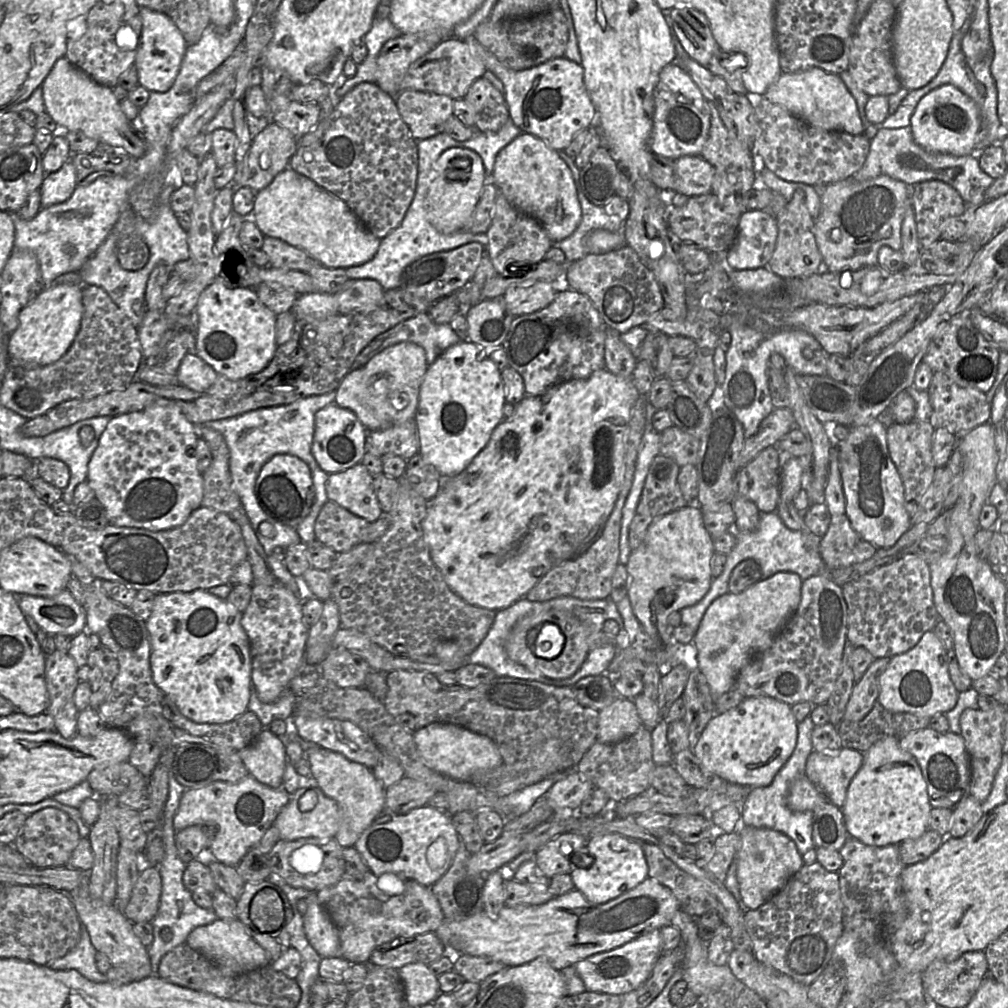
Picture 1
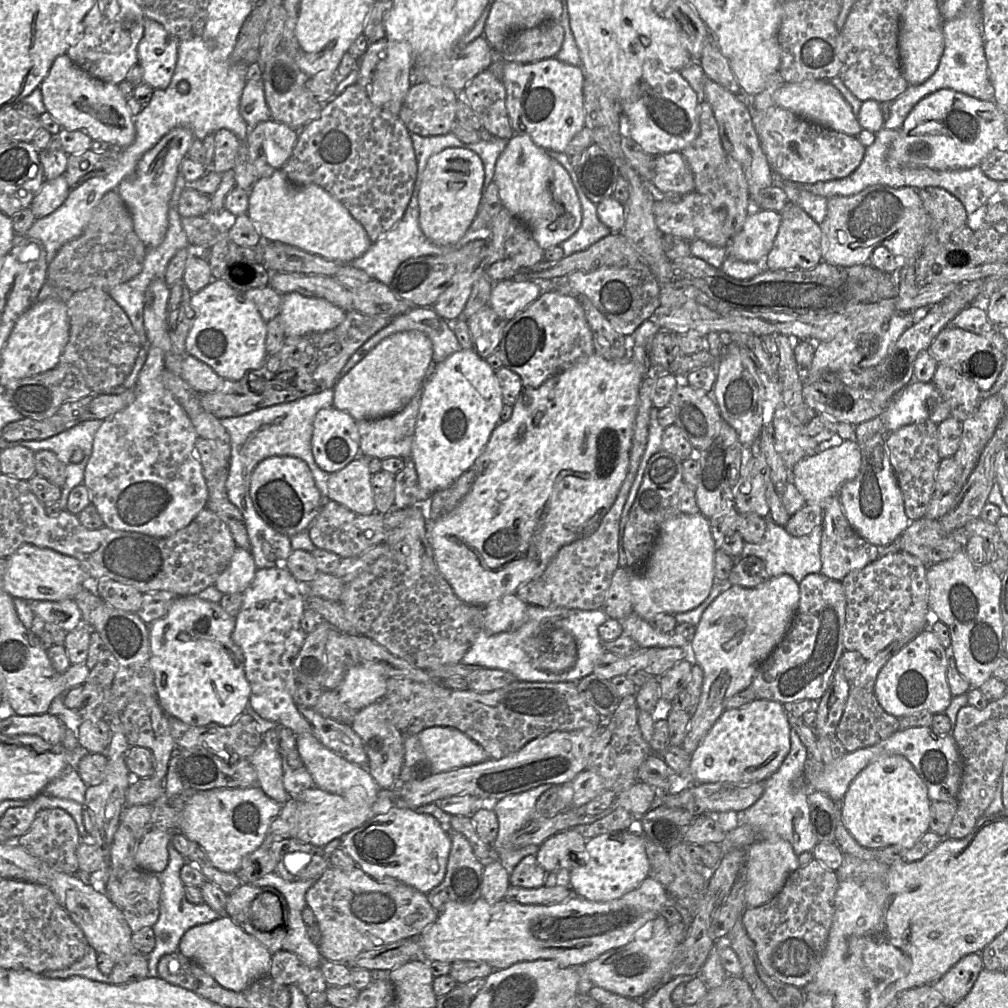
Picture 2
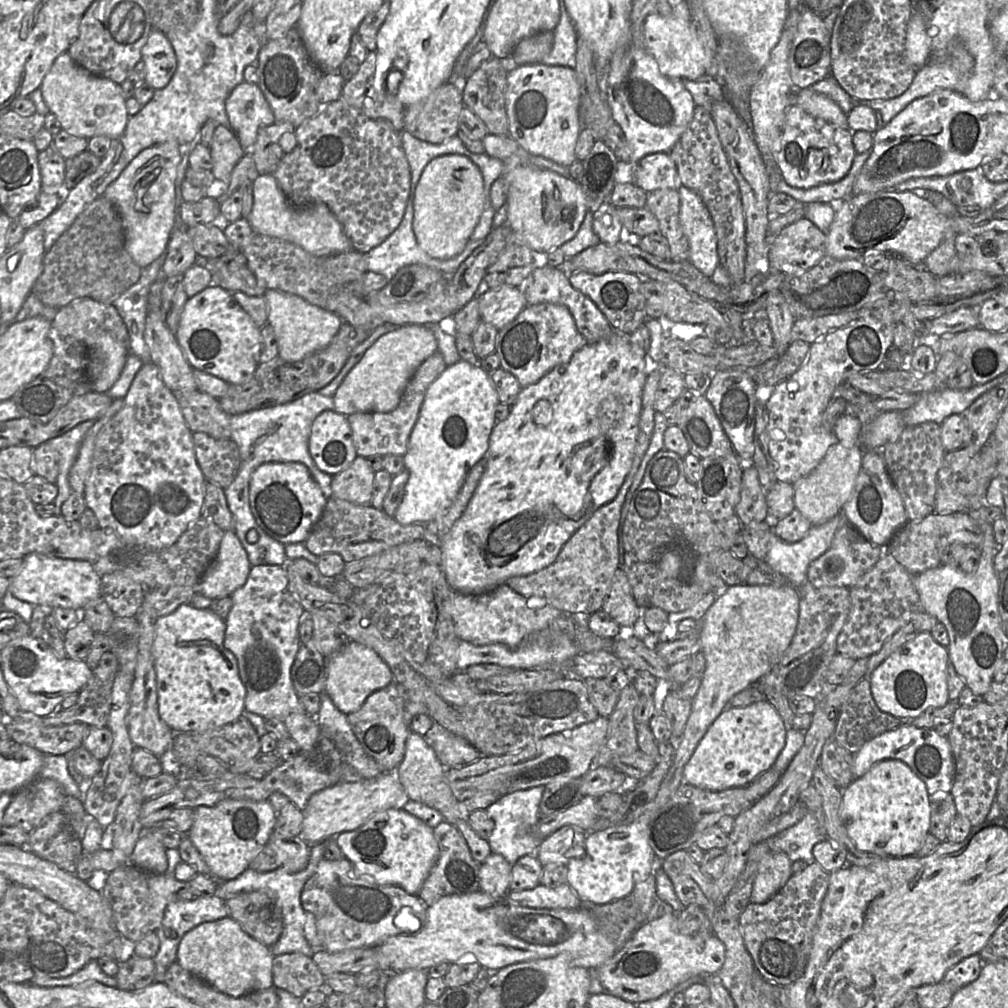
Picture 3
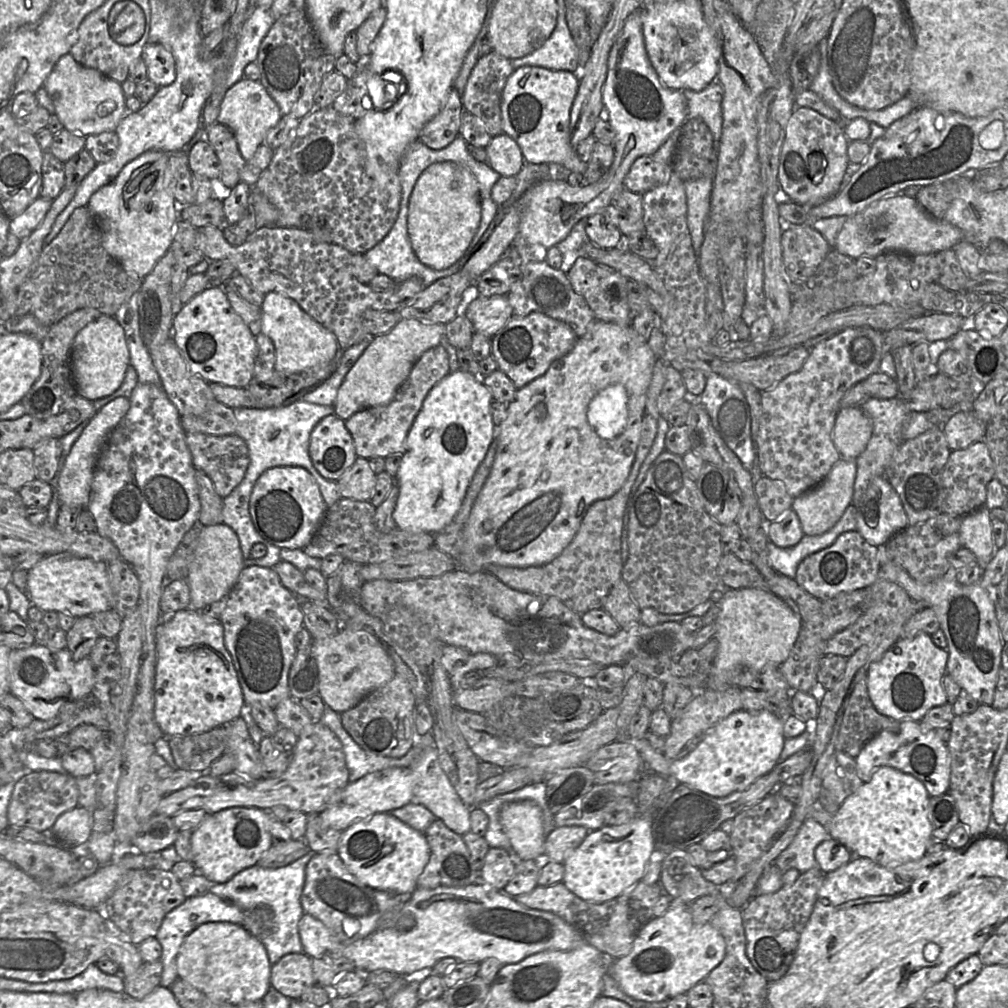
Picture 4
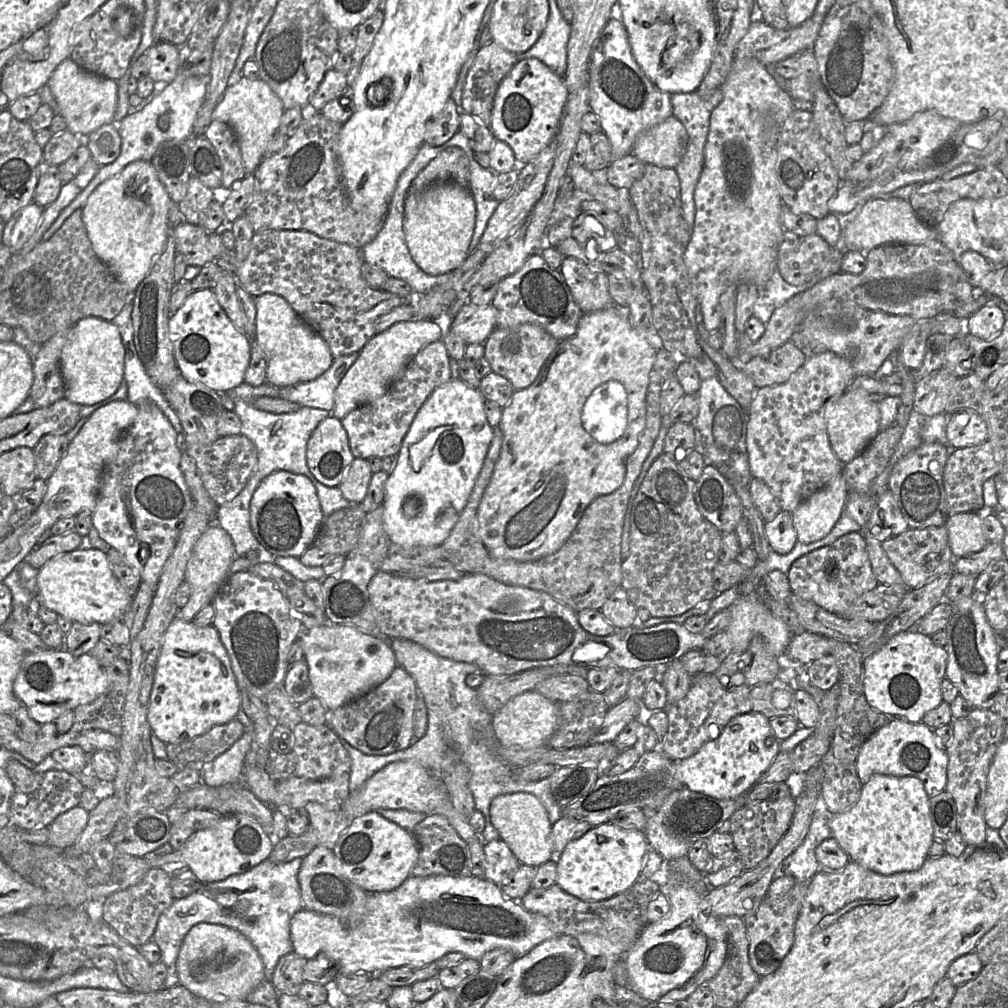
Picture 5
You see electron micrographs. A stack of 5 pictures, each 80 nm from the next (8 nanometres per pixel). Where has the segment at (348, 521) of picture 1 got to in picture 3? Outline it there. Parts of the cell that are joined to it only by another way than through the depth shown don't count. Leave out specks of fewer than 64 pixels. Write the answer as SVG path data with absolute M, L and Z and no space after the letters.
M331 497L327 499L320 519L304 543L317 557L326 553L337 553L348 563L416 540L425 540L425 525L401 525L383 510L375 509L371 505L357 505Z

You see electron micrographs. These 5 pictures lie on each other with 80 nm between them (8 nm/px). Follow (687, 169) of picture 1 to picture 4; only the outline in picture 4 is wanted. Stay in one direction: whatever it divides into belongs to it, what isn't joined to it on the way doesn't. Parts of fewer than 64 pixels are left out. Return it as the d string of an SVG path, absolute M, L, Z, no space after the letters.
M651 155L637 158L623 181L623 188L643 194L649 189L667 182L673 174L672 165L654 160Z

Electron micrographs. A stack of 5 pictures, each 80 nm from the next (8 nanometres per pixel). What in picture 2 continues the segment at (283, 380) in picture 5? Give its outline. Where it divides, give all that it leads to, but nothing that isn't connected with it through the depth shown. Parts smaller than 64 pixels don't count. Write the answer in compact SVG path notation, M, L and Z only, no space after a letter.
M291 292L284 293L279 316L289 337L333 329L343 322L346 312L326 299Z

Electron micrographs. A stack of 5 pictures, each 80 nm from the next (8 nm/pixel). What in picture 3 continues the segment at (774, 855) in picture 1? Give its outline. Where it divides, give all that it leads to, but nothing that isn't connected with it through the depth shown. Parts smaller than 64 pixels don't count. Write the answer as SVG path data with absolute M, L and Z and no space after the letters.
M769 852L758 865L750 902L764 903L771 899L788 881L792 861L784 852Z

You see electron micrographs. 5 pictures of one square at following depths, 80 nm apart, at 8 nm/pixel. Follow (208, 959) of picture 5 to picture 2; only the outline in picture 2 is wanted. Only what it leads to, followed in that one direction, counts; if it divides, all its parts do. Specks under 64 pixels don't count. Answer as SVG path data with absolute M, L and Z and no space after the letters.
M220 915L212 922L189 929L181 938L178 950L201 966L222 987L236 992L246 989L256 979L269 975L273 955L228 915Z

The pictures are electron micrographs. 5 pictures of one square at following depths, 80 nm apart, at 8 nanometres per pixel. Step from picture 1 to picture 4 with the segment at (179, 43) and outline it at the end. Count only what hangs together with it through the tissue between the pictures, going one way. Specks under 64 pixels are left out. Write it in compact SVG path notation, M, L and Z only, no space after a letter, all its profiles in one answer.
M147 43L142 59L147 67L147 77L158 87L170 85L176 79L176 63L171 51L162 44Z

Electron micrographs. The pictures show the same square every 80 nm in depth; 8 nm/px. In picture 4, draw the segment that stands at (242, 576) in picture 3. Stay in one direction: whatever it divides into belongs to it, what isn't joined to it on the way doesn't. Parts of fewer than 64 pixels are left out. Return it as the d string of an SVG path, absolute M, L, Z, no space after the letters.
M225 524L203 527L190 556L186 581L190 587L188 609L199 612L205 606L224 599L245 568L240 543L235 532Z

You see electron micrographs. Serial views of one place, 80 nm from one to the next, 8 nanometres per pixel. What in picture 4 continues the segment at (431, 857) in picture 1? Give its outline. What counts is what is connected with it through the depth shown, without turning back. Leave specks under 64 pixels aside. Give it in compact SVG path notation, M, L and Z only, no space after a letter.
M376 813L342 832L338 856L363 884L393 894L411 895L430 858L425 834L390 813Z

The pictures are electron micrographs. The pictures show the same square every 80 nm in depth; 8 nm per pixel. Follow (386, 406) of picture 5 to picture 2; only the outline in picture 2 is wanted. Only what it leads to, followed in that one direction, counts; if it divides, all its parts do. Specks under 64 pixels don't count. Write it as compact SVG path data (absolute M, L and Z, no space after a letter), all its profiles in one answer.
M422 391L417 392L398 413L369 420L356 420L363 455L379 459L410 459Z

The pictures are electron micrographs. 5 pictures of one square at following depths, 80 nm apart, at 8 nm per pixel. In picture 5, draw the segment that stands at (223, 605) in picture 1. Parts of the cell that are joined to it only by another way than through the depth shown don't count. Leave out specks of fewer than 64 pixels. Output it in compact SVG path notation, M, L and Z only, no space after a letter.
M175 617L158 656L149 695L147 720L164 743L180 743L236 719L241 696L227 650L213 625L198 627Z

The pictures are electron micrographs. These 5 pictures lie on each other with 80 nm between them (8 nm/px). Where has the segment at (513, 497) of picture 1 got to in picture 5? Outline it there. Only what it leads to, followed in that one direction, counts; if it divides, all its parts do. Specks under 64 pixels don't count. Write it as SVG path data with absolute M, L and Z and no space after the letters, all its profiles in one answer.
M614 304L605 309L584 313L579 320L576 333L559 341L556 349L543 364L536 380L528 387L514 391L510 402L503 407L500 421L503 433L502 447L490 482L481 498L474 525L474 535L493 557L526 562L553 554L571 536L588 505L597 497L610 494L623 484L627 460L638 447L646 426L646 395L657 352L646 338L645 331L638 331L631 325L629 306Z

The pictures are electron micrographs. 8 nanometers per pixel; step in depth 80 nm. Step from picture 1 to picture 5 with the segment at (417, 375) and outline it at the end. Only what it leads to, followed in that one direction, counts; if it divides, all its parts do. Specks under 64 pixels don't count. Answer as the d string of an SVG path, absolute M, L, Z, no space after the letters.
M432 319L401 321L374 335L360 351L358 359L339 383L335 391L331 415L342 420L360 405L383 396L390 384L403 373L412 358L423 347L438 340L443 341L442 329Z

